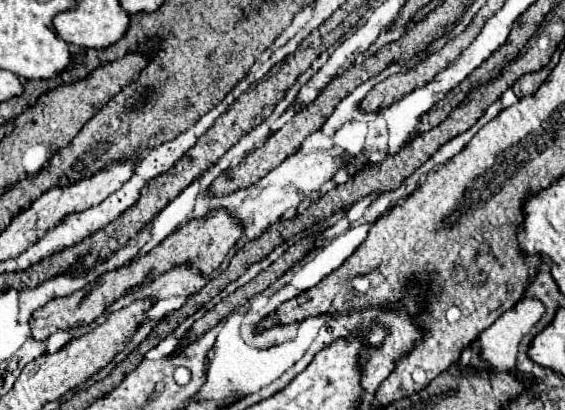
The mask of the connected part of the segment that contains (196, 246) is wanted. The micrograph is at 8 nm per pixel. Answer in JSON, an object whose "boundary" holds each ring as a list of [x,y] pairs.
{"boundary":[[[219,211],[215,215],[205,215],[201,219],[193,219],[189,221],[185,227],[177,229],[175,233],[171,233],[169,237],[165,237],[151,253],[147,253],[145,257],[141,257],[137,263],[129,263],[117,271],[105,273],[101,275],[93,285],[87,285],[85,289],[63,297],[63,299],[53,299],[51,303],[47,303],[45,307],[37,309],[31,319],[31,337],[37,341],[47,339],[49,335],[53,335],[59,329],[71,329],[71,327],[81,327],[81,325],[89,325],[91,321],[95,321],[113,301],[117,301],[119,297],[123,297],[127,291],[135,289],[135,287],[143,287],[147,283],[151,283],[151,279],[179,267],[179,265],[187,265],[199,271],[201,277],[209,277],[225,259],[225,255],[229,253],[229,249],[235,245],[235,241],[241,237],[241,227],[237,223],[237,219],[225,215],[225,211]]]}

